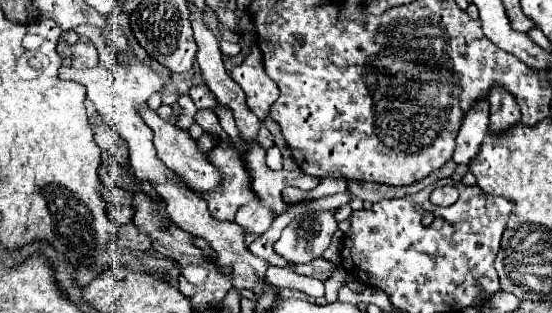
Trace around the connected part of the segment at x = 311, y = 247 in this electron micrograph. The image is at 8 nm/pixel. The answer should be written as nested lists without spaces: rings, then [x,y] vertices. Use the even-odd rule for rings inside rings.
[[[332,211],[302,213],[284,227],[274,251],[292,263],[312,263],[328,249],[336,229]]]

